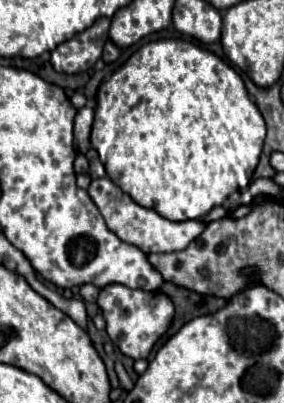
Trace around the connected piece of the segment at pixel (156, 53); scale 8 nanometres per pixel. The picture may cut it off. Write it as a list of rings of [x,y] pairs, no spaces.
[[[154,40],[142,46],[138,52],[134,52],[126,64],[110,76],[104,84],[100,84],[96,94],[96,112],[94,112],[94,124],[92,124],[92,136],[90,142],[98,150],[100,162],[106,168],[106,174],[114,184],[118,184],[134,202],[138,202],[144,208],[154,208],[158,214],[162,214],[168,220],[196,220],[206,216],[212,208],[226,202],[226,198],[237,190],[249,186],[254,170],[256,169],[266,137],[266,123],[256,104],[250,100],[244,80],[240,74],[228,66],[224,60],[220,60],[210,50],[188,42],[188,40]]]

